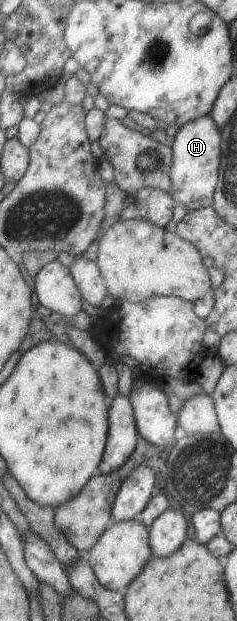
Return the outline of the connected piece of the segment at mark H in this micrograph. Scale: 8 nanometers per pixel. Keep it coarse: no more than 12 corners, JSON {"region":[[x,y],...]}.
{"region":[[183,123],[171,144],[169,194],[187,210],[212,206],[220,129]]}

